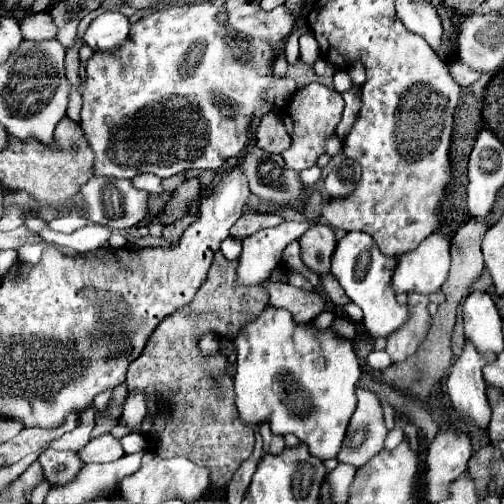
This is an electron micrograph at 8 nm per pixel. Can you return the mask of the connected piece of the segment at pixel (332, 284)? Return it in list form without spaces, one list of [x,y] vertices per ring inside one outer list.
[[[331,274],[325,276],[325,278],[321,278],[321,284],[323,284],[323,292],[325,292],[325,296],[327,296],[333,304],[337,304],[337,306],[345,306],[345,304],[351,302],[351,300],[347,298],[345,290],[341,288],[341,284],[339,284]]]

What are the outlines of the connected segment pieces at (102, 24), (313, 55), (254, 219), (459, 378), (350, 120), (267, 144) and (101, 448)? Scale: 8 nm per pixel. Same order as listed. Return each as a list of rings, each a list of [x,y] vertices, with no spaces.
[[[105,12],[97,16],[85,30],[83,40],[93,48],[107,52],[111,48],[117,48],[129,32],[129,20],[121,12]]]
[[[311,32],[301,34],[301,38],[299,38],[299,58],[301,58],[305,64],[313,66],[319,56],[321,56],[321,52],[319,52],[319,44],[317,44],[315,36],[313,36]]]
[[[247,212],[231,226],[231,236],[233,238],[247,238],[261,228],[271,228],[281,222],[283,222],[281,216],[269,216],[263,212]]]
[[[467,340],[447,378],[447,394],[457,414],[481,428],[487,428],[491,418],[491,406],[485,394],[487,384],[483,380],[483,366],[493,362],[493,358],[495,354],[479,354]]]
[[[353,86],[347,92],[343,92],[343,100],[345,100],[345,108],[343,108],[343,118],[335,130],[335,134],[339,136],[339,140],[343,142],[345,136],[351,132],[359,110],[361,110],[361,86]]]
[[[273,112],[261,118],[255,138],[257,138],[257,146],[265,152],[281,154],[289,146],[289,136],[287,136],[287,130],[283,128],[283,120],[279,120],[279,116]]]
[[[103,434],[103,436],[97,436],[93,438],[87,448],[83,448],[79,452],[79,458],[85,462],[85,464],[103,464],[103,462],[113,462],[113,460],[119,460],[123,456],[123,446],[121,446],[121,440],[113,438],[111,434]]]

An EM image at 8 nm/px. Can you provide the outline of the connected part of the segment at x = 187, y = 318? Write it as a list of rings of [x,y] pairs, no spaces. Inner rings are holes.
[[[221,250],[215,252],[213,264],[209,268],[207,280],[203,282],[203,286],[199,288],[199,292],[195,294],[195,298],[183,306],[179,312],[167,316],[151,334],[145,350],[141,352],[139,358],[135,358],[129,366],[127,372],[127,386],[129,390],[141,388],[149,394],[149,388],[155,388],[157,398],[165,404],[169,418],[163,420],[153,420],[153,414],[159,416],[159,412],[149,412],[149,416],[143,420],[141,432],[147,438],[155,438],[155,452],[163,458],[173,458],[173,456],[185,456],[191,462],[199,464],[199,466],[207,466],[211,470],[211,486],[213,488],[223,488],[229,484],[231,476],[235,474],[235,470],[239,468],[239,464],[251,456],[253,446],[255,446],[255,430],[243,426],[243,422],[239,420],[237,414],[237,406],[235,406],[235,392],[233,392],[233,380],[225,374],[225,366],[227,366],[227,358],[221,354],[213,354],[213,356],[203,356],[199,352],[199,336],[201,336],[201,328],[199,328],[199,316],[205,316],[209,312],[215,312],[217,308],[221,308],[221,300],[239,300],[237,304],[243,304],[245,310],[251,314],[251,320],[258,316],[265,306],[268,305],[269,295],[267,288],[263,288],[261,284],[255,286],[239,286],[235,282],[235,274],[237,274],[237,260],[227,260]],[[151,420],[159,424],[159,428],[151,428]]]

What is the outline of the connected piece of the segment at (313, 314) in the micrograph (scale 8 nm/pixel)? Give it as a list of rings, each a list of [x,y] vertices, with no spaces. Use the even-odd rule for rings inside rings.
[[[265,282],[263,286],[269,288],[271,294],[271,306],[287,308],[297,324],[315,320],[325,310],[325,298],[319,292],[305,292],[301,288],[295,288],[285,282]]]

